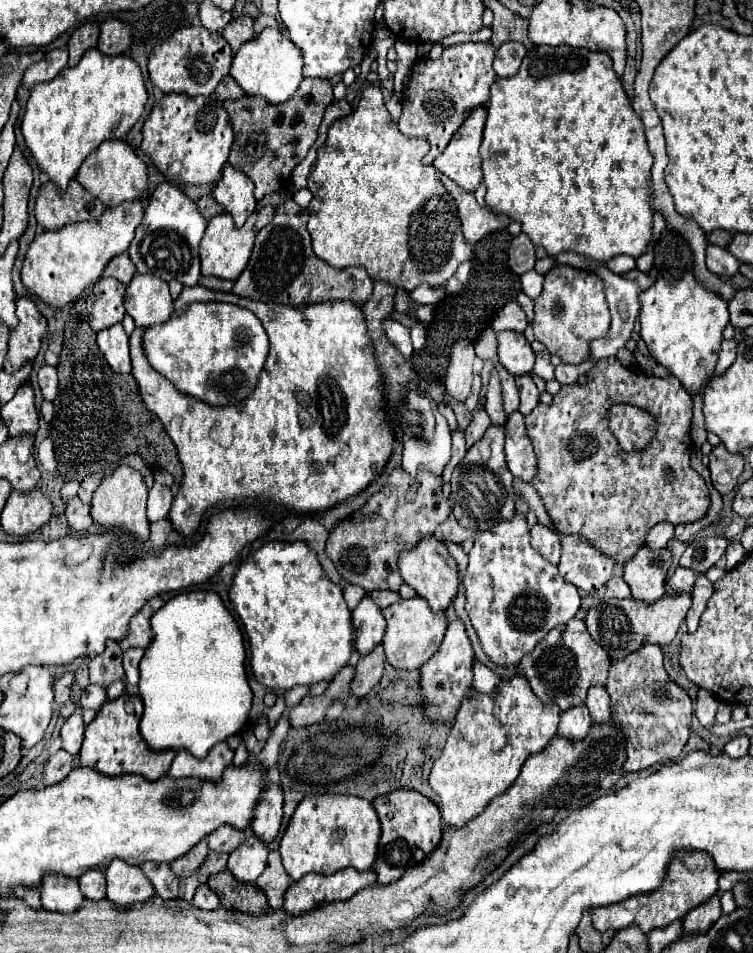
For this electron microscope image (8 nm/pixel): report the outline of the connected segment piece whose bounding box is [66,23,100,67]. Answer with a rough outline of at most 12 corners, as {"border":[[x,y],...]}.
{"border":[[80,25],[66,45],[70,67],[96,47],[98,25]]}

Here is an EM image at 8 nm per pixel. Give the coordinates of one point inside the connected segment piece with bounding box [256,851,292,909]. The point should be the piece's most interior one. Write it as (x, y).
(274, 881)

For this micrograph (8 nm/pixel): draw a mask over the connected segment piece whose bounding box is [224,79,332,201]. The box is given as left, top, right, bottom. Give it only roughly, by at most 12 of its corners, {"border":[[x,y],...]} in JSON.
{"border":[[304,79],[282,105],[224,103],[228,161],[256,201],[288,183],[330,103],[326,79]]}

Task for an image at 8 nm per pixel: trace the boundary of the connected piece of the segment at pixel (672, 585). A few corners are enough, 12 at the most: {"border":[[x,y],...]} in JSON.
{"border":[[678,567],[666,583],[666,593],[692,591],[700,573]]}

